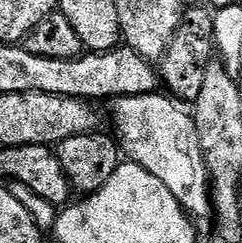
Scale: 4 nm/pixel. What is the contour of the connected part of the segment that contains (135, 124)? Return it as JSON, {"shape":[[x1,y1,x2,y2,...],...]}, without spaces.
{"shape":[[158,92,155,94,144,94,143,96,137,96,137,97,123,97,123,98,117,98,112,101,111,106,113,106,111,112,113,114,113,122,115,125,117,125,117,138,119,141,121,141,120,149,123,151,125,149,124,157,128,159,130,162,134,162,136,166,142,166,144,170,147,172,151,172,151,176,155,176,155,180,159,180,162,184,165,185,167,188,167,192,171,192,171,196,175,196,175,200,178,204,181,205,182,210,185,211,186,214,189,215,190,219,198,220,197,218,209,218,212,219,214,217,213,212,213,203,211,201,211,179,209,177,208,170,204,168,198,168,198,170,185,170,185,122,187,126,187,114,185,111,185,114,182,109,182,107,172,98,168,95,165,95,164,93]]}

